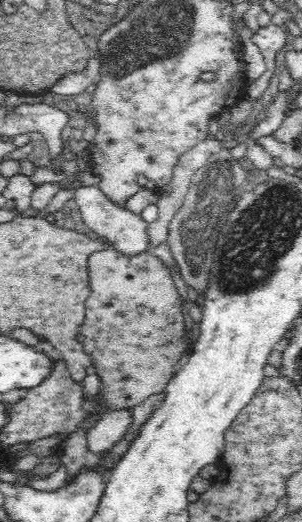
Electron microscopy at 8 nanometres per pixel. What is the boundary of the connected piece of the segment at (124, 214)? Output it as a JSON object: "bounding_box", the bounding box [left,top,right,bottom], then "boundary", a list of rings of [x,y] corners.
{"bounding_box":[55,182,149,256],"boundary":[[[55,182],[57,186],[71,192],[74,203],[77,205],[82,224],[90,232],[95,232],[101,241],[113,250],[127,256],[149,250],[149,239],[147,235],[147,222],[137,214],[130,212],[125,206],[113,202],[96,184],[78,186],[69,182]]]}

